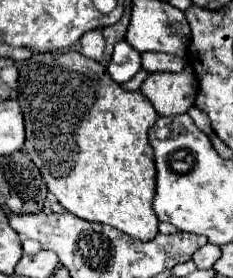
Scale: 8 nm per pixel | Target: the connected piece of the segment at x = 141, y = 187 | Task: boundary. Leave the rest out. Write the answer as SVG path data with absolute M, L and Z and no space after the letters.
M34 52L30 60L20 62L18 102L26 122L24 152L32 156L48 190L70 214L88 222L110 224L142 242L158 234L158 218L152 208L156 168L148 142L148 130L156 124L158 112L142 92L128 92L114 84L100 62L78 52Z

